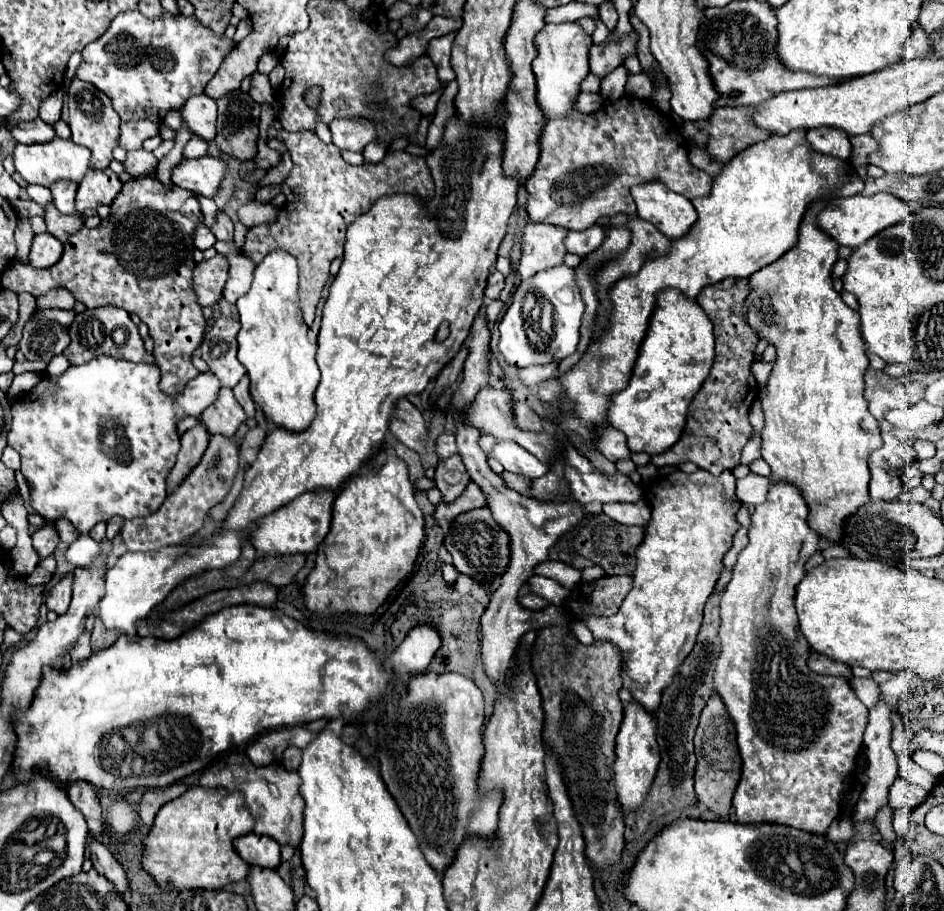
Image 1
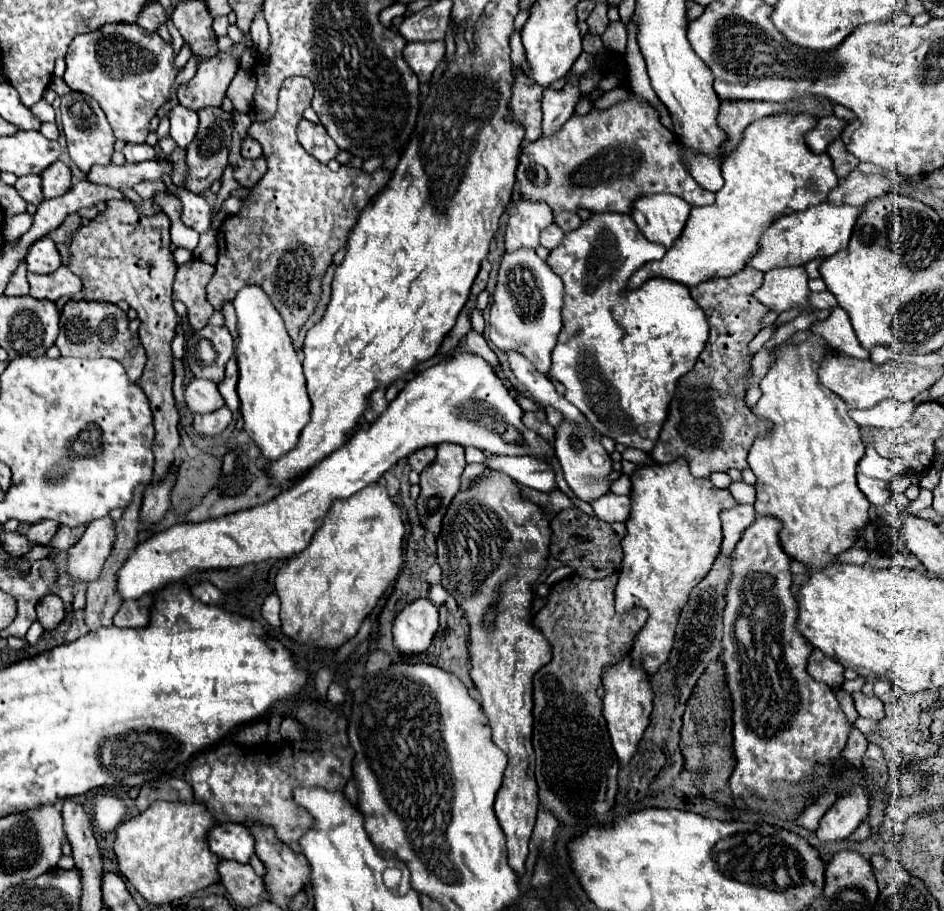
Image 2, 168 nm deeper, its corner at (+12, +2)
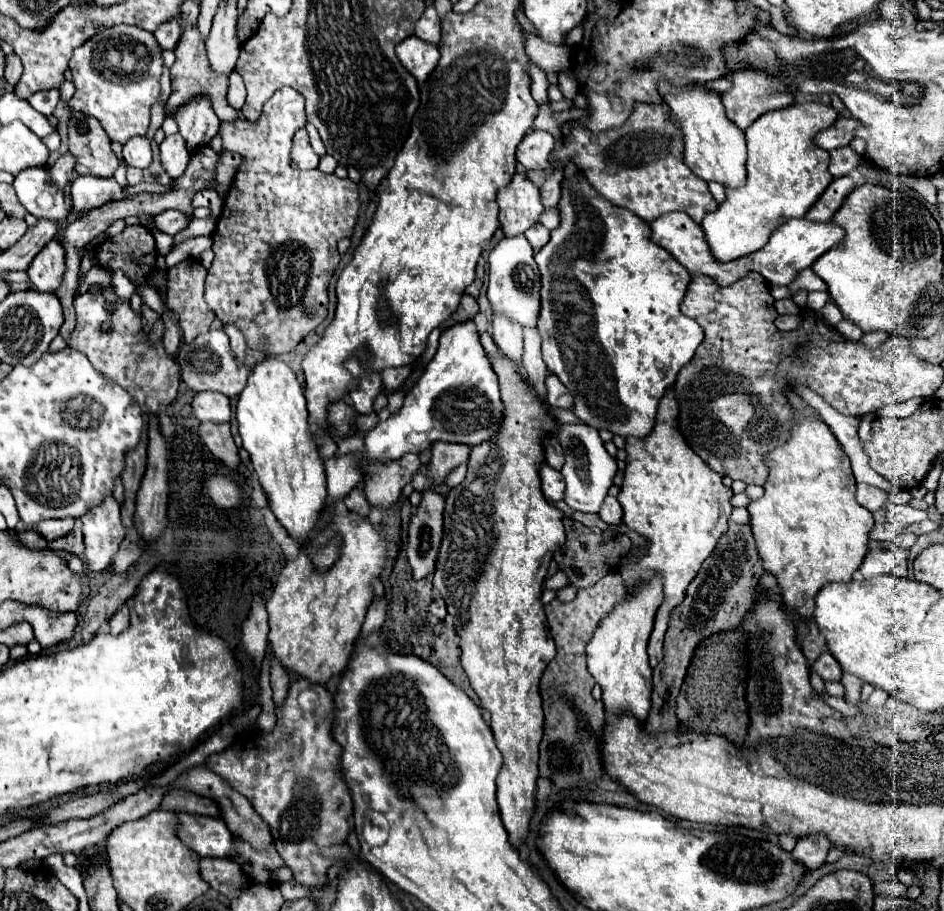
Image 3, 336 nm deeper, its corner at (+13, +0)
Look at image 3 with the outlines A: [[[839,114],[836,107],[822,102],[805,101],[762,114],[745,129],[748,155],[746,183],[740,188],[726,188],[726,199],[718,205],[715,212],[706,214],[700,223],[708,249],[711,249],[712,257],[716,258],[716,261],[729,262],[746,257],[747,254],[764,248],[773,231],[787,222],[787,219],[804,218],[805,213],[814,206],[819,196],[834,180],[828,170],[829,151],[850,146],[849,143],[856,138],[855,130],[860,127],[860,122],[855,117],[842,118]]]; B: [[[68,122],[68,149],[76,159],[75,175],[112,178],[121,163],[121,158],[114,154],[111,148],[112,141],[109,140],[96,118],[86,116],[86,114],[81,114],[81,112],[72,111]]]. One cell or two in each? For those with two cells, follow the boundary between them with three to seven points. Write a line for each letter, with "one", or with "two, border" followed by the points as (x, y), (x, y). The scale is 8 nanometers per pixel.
A: two, border (840, 117), (830, 125), (822, 128), (813, 138), (813, 141), (819, 147), (828, 151)
B: one

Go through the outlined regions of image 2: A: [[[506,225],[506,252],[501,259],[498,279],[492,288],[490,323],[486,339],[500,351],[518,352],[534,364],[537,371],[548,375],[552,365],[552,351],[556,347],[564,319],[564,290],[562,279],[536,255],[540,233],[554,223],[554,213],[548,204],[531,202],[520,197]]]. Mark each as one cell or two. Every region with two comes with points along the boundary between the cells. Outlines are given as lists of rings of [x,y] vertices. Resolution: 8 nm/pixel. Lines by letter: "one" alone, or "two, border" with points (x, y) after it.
A: two, border (534, 250), (522, 247), (513, 252), (506, 251)

